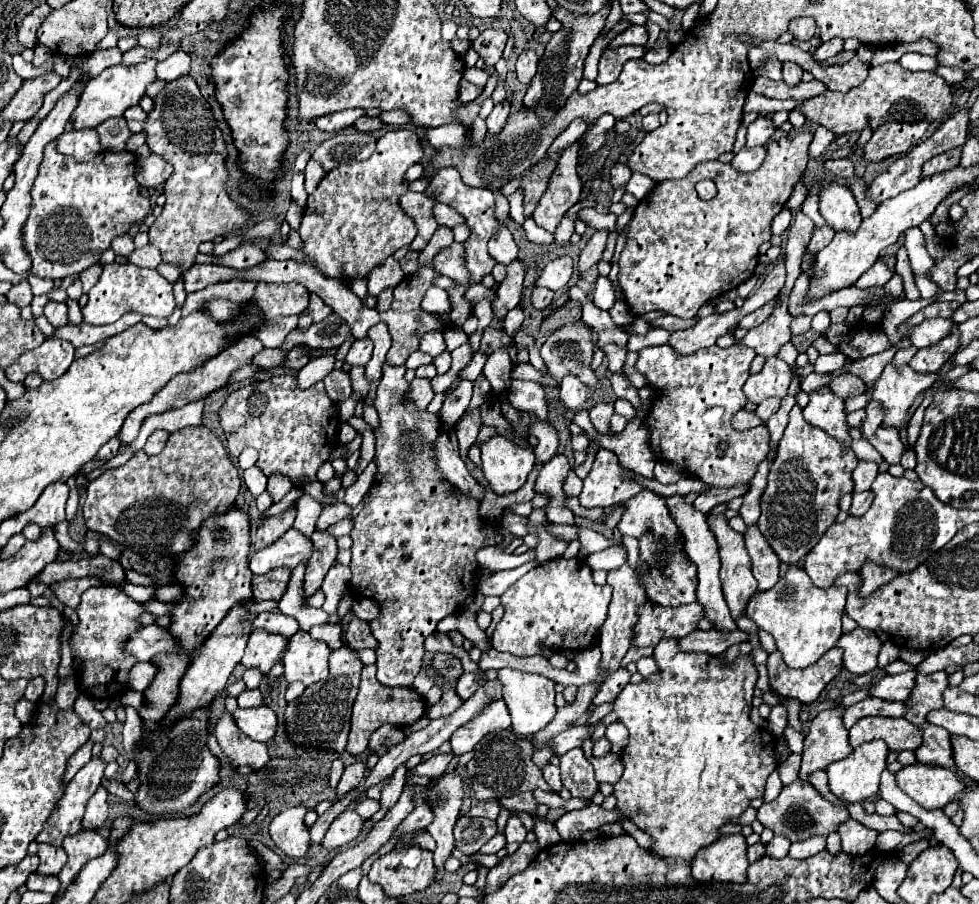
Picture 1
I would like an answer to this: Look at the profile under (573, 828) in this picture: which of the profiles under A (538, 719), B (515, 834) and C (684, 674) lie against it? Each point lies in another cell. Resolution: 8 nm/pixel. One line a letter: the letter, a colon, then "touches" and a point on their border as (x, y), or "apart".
A: apart
B: apart
C: touches (623, 811)

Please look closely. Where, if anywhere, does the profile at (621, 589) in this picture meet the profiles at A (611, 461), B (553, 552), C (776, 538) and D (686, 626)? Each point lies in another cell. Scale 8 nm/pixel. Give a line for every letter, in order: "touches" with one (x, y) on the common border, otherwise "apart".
A: apart
B: apart
C: apart
D: touches (635, 622)

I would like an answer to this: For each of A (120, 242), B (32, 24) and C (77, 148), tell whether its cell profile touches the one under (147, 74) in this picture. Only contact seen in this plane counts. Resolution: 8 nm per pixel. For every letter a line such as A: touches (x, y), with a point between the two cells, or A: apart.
A: apart
B: apart
C: touches (84, 128)

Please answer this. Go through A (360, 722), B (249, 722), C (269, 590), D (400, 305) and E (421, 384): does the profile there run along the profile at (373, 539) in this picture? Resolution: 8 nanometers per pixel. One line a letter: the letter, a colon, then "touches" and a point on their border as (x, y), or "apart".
A: touches (388, 685)
B: apart
C: apart
D: touches (394, 365)
E: touches (415, 405)

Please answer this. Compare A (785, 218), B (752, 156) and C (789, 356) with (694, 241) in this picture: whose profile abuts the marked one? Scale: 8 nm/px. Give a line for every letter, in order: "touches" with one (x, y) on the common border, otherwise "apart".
A: touches (771, 221)
B: touches (754, 169)
C: apart

